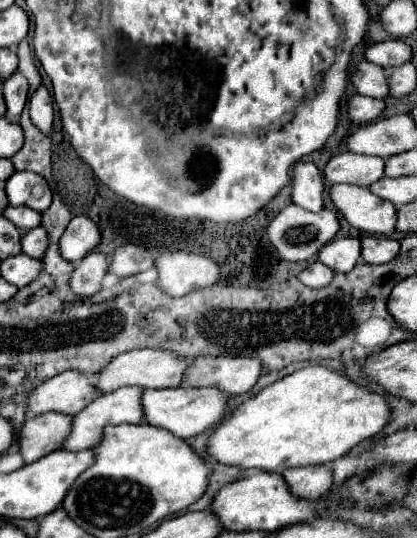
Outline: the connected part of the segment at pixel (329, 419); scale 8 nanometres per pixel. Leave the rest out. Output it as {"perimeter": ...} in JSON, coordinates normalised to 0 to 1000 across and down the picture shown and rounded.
{"perimeter":[[[736,680],[578,747],[501,810],[496,844],[540,866],[640,877],[669,866],[760,866],[818,851],[861,822],[909,807],[933,773],[918,736],[775,680]]]}

